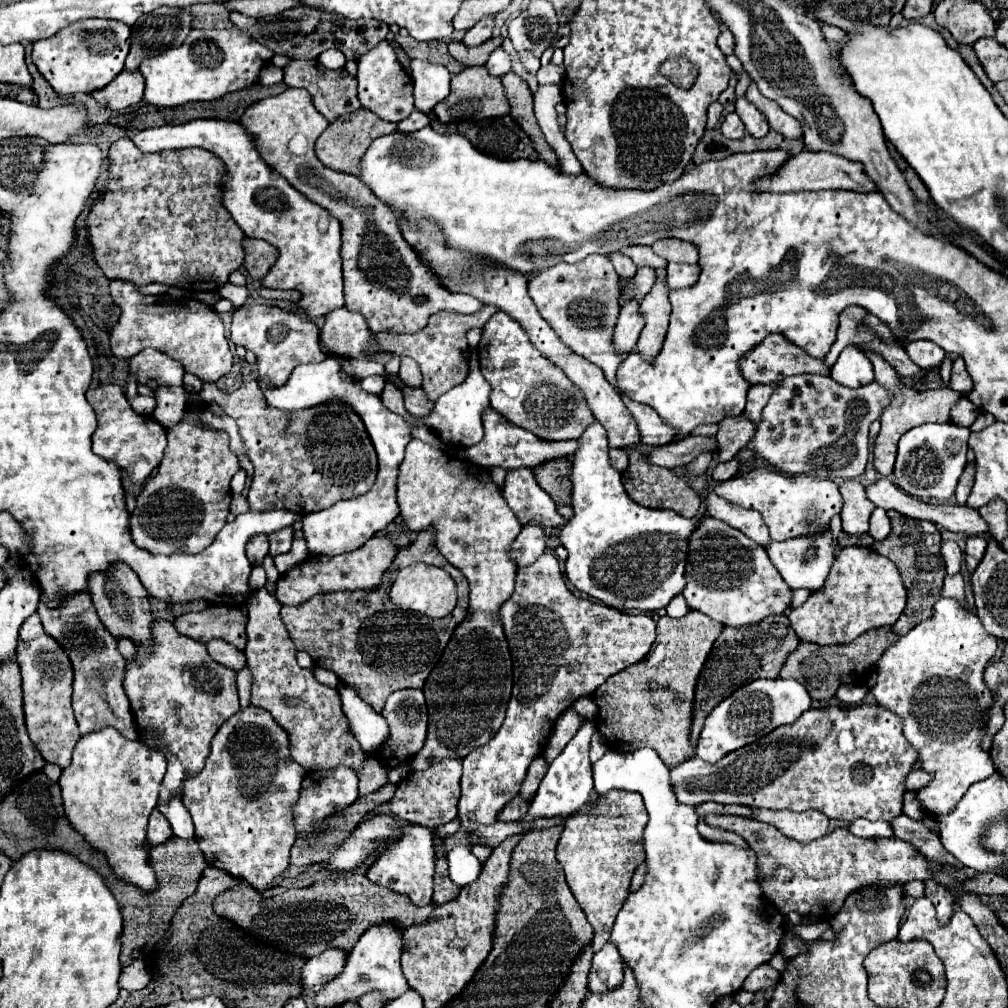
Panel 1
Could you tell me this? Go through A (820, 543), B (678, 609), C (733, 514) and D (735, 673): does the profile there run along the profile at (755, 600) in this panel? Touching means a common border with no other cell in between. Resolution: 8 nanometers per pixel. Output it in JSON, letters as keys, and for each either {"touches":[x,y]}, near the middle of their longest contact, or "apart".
{"A":{"touches":[777,570]},"B":{"touches":[686,601]},"C":{"touches":[736,529]},"D":{"touches":[756,623]}}

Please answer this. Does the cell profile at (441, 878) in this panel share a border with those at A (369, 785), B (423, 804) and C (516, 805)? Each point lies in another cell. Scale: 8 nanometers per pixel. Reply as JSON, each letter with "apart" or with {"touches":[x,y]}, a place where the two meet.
{"A":"apart","B":"apart","C":"apart"}

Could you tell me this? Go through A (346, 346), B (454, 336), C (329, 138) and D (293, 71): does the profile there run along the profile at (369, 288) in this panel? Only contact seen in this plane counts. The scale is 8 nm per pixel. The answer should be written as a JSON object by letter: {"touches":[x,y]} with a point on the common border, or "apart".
{"A":{"touches":[362,316]},"B":{"touches":[428,321]},"C":{"touches":[323,163]},"D":{"touches":[312,102]}}

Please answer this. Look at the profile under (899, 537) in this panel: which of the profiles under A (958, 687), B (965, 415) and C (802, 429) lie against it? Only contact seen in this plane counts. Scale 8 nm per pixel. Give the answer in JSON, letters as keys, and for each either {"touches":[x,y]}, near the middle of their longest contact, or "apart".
{"A":{"touches":[922,619]},"B":"apart","C":"apart"}

